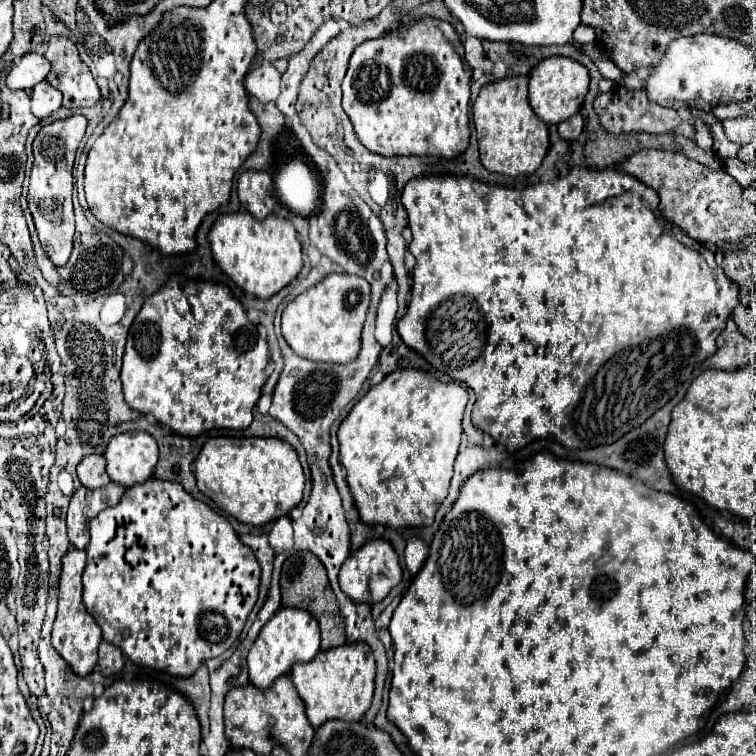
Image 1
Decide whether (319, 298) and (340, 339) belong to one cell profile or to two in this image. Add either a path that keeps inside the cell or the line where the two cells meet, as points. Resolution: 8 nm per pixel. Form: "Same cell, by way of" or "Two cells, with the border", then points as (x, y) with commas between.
Same cell, by way of (334, 307), (345, 336)

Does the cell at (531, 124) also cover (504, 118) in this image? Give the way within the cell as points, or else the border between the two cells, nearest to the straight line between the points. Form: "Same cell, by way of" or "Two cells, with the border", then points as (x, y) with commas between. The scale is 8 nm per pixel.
Same cell, by way of (526, 117)

